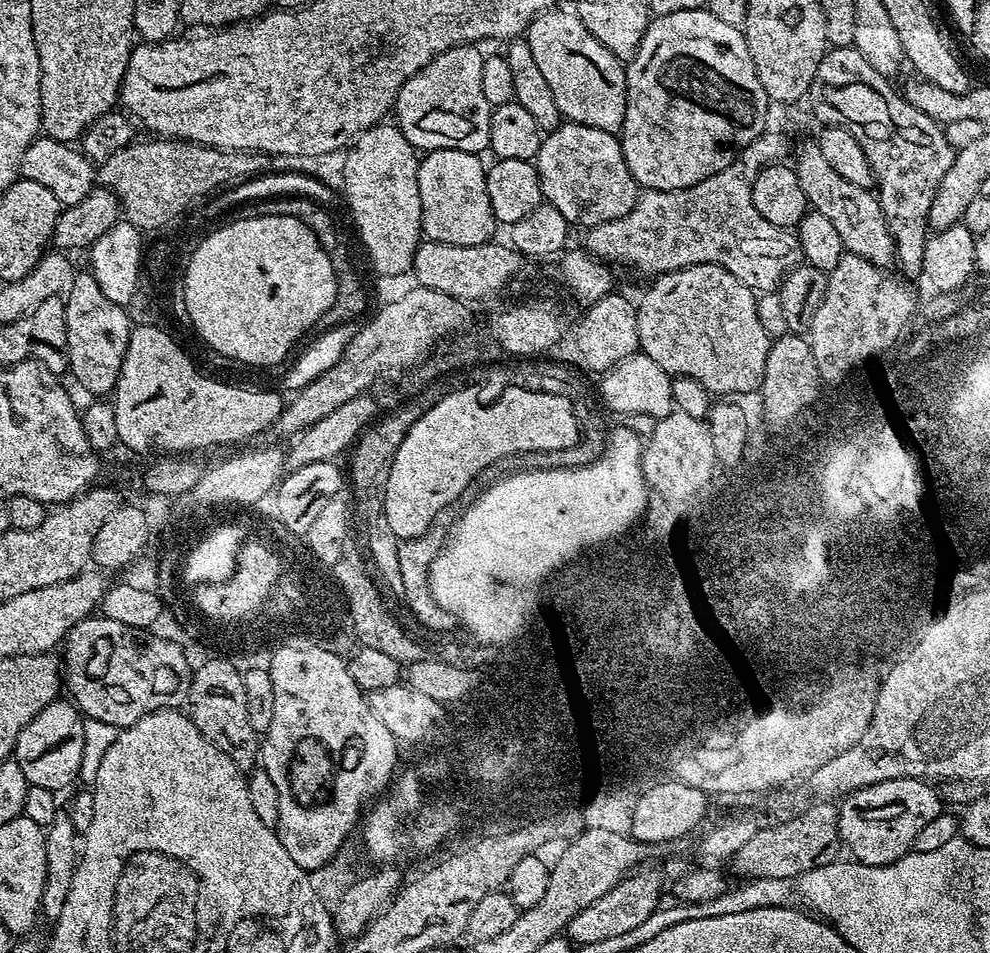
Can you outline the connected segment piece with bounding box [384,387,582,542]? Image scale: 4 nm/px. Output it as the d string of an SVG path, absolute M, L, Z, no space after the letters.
M505 387L497 400L483 404L472 388L451 393L414 422L398 446L384 495L384 517L397 541L423 537L443 508L459 501L475 475L508 454L566 450L582 439L572 400L525 388Z

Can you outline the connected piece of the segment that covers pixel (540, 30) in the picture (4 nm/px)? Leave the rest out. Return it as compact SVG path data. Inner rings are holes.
M575 11L543 12L538 18L530 22L526 39L530 50L534 53L534 62L538 62L538 70L546 78L550 91L554 94L554 102L558 102L558 110L565 121L574 124L585 124L598 130L619 133L626 118L626 68L625 65L576 16Z

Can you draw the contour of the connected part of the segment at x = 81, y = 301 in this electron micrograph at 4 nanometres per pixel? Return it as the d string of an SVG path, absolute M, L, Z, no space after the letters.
M84 270L77 271L70 281L64 300L64 312L68 334L66 355L73 378L80 380L86 391L93 392L93 397L104 398L115 393L134 327L127 307L110 302L110 298L102 294L102 286L98 286L91 271Z

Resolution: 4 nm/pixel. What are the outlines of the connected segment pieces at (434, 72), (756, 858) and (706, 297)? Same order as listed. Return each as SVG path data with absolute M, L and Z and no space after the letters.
M459 44L457 48L438 54L430 63L422 66L418 74L410 77L402 86L402 90L398 90L394 120L401 134L410 141L413 148L425 153L434 150L462 150L484 154L489 151L493 107L486 102L486 94L482 94L482 62L485 53L479 52L478 49L479 47L470 44Z
M813 802L803 808L794 818L782 822L778 826L770 826L758 830L754 838L743 843L736 853L730 857L732 872L736 878L757 880L758 878L778 878L793 880L803 872L814 870L818 866L826 866L837 859L841 851L840 832L838 826L838 808L832 802Z
M695 264L655 277L636 304L640 352L654 358L662 370L675 377L688 377L700 383L716 398L735 398L741 392L759 389L764 372L770 367L770 337L758 322L757 293L734 278L730 270L717 264Z

